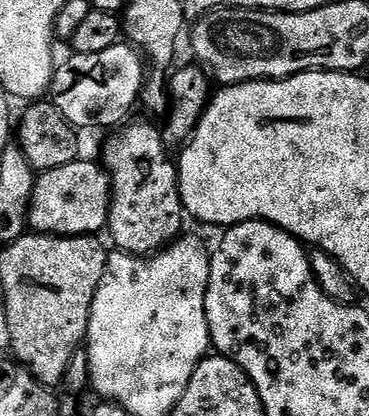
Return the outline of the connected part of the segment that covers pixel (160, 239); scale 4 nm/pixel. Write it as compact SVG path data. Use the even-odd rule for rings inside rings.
M131 122L121 125L104 146L102 166L112 181L112 207L106 230L112 233L117 251L151 256L181 237L186 211L180 195L178 166L173 155L168 155L171 153L164 145L161 127Z

